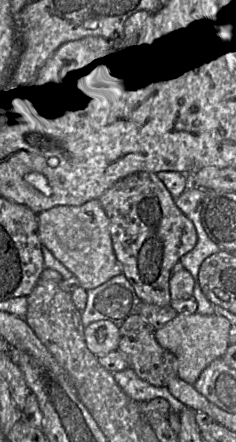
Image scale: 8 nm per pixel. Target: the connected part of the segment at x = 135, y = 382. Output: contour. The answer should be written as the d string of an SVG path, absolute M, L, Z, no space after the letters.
M130 367L113 373L113 376L124 393L134 401L149 402L155 398L164 398L169 402L171 411L176 413L180 413L187 407L176 399L166 387L156 387L149 384Z

